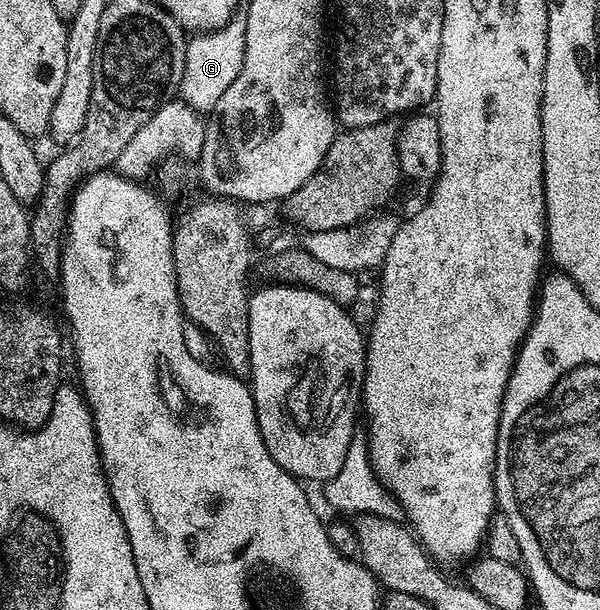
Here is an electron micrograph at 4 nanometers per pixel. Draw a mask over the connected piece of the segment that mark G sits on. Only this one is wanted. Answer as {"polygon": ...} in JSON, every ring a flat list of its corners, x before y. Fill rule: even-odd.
{"polygon":[[242,18,230,22,227,28,193,35,186,43,182,80,178,91,183,102,200,114,213,111,222,93,238,78,245,60,245,22]]}

